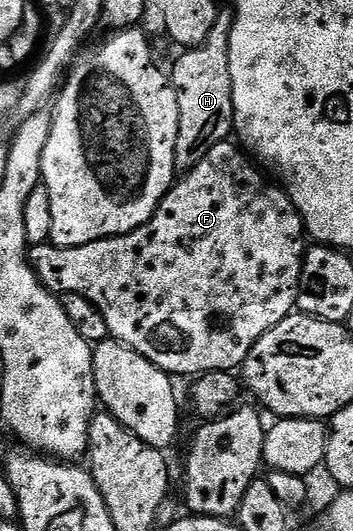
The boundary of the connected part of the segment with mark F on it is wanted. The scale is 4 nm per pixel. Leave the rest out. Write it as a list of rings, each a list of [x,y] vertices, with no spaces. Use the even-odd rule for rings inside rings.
[[[225,142],[214,146],[210,150],[210,154],[206,154],[206,158],[202,158],[202,162],[198,162],[198,166],[194,166],[191,172],[181,175],[173,183],[172,189],[164,195],[162,202],[156,207],[154,215],[142,227],[135,228],[134,231],[121,236],[95,240],[86,246],[77,248],[57,248],[55,244],[49,242],[34,244],[28,249],[28,263],[36,272],[40,283],[49,292],[53,294],[77,292],[78,295],[86,297],[100,311],[102,318],[106,318],[108,335],[111,339],[119,340],[128,348],[133,348],[135,352],[142,354],[150,362],[154,362],[154,366],[158,366],[173,378],[179,378],[179,376],[195,378],[201,376],[203,372],[231,373],[233,370],[239,369],[250,354],[252,344],[258,342],[258,338],[262,338],[262,334],[274,330],[274,326],[278,326],[278,322],[293,315],[296,308],[296,295],[300,289],[300,271],[304,265],[306,251],[304,219],[296,213],[296,207],[292,205],[292,199],[283,187],[277,186],[275,183],[267,184],[264,181],[265,173],[235,143],[233,144]]]

